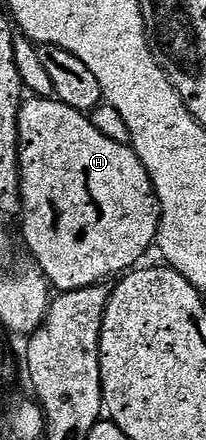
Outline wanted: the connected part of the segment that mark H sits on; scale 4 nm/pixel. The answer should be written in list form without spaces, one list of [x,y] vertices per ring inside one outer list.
[[[29,96],[21,103],[19,112],[19,124],[17,125],[17,165],[21,168],[21,208],[20,213],[25,214],[25,242],[33,253],[32,261],[38,270],[44,274],[50,287],[54,291],[64,292],[78,290],[88,286],[96,286],[104,283],[105,278],[112,274],[124,275],[134,269],[137,262],[150,249],[154,249],[161,223],[161,205],[157,199],[155,188],[151,184],[151,176],[147,176],[147,168],[139,160],[139,156],[133,151],[132,145],[124,146],[115,144],[115,140],[107,140],[99,128],[95,128],[92,117],[86,116],[82,111],[71,108],[67,104],[57,101],[56,97]]]

